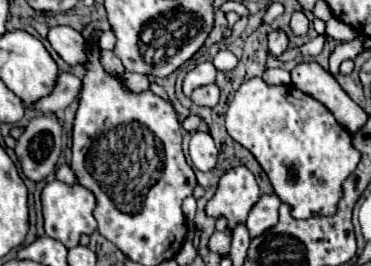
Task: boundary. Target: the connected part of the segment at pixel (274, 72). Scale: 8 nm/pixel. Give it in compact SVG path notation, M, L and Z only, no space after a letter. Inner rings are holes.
M266 69L262 75L266 85L288 85L290 83L290 73L284 69Z

